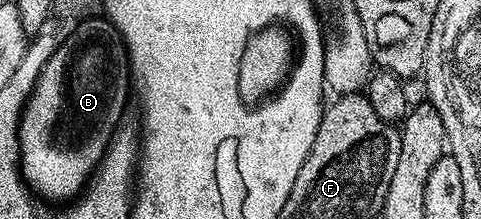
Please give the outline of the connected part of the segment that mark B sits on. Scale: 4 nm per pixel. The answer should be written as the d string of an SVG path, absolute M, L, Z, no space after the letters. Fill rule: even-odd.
M94 17L85 19L82 23L76 24L70 31L73 32L71 32L70 35L68 32L68 34L62 38L59 49L55 49L55 53L47 61L45 68L41 70L41 76L33 86L33 92L30 93L29 100L25 103L25 111L21 114L21 128L17 134L19 137L19 145L21 146L21 174L26 184L28 184L38 196L41 194L42 197L40 196L40 198L45 201L53 201L49 199L73 201L85 190L93 172L96 171L101 163L101 158L105 155L105 151L109 147L109 142L118 130L119 124L117 124L117 122L120 121L121 114L125 111L125 102L129 99L129 91L131 95L131 64L129 61L129 52L125 49L125 41L121 38L121 34L117 32L117 28L109 22L108 18Z

